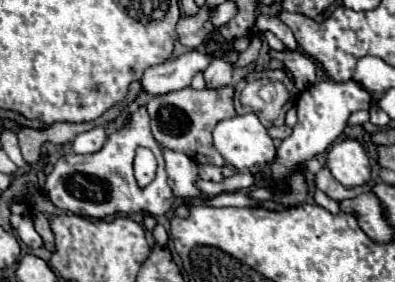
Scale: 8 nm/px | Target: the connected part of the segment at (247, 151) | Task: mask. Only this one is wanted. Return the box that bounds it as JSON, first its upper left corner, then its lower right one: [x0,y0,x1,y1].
[213,113,277,169]

